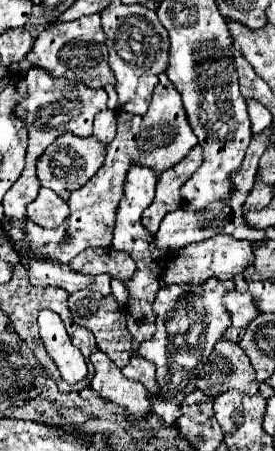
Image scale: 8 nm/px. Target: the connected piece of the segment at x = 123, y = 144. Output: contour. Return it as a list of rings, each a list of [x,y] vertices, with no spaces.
[[[165,73],[159,75],[159,83],[153,91],[149,111],[145,115],[130,115],[119,111],[117,115],[117,134],[107,145],[107,155],[103,167],[89,179],[87,185],[71,193],[67,201],[71,207],[71,215],[67,223],[59,229],[41,229],[35,223],[27,221],[27,243],[31,243],[31,251],[39,257],[55,259],[59,263],[69,263],[75,255],[85,251],[87,247],[109,247],[115,229],[115,211],[119,199],[123,195],[123,185],[129,167],[141,165],[153,169],[157,175],[175,167],[197,145],[197,137],[187,121],[181,95],[167,79]]]

